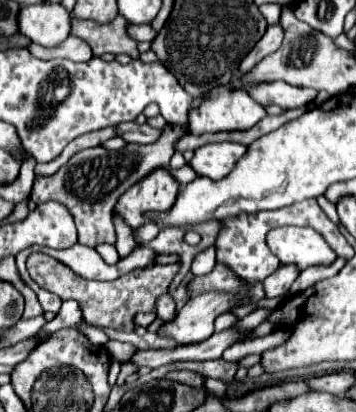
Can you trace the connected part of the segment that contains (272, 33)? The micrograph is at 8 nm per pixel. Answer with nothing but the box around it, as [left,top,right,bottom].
[239,22,283,72]

